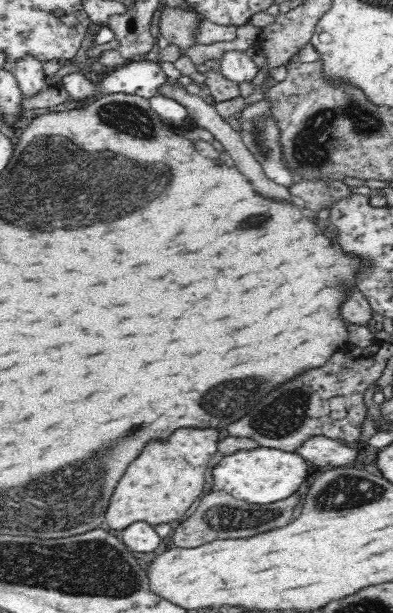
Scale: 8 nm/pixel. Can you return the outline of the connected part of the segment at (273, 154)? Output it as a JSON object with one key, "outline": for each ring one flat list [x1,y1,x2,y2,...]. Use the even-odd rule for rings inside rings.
{"outline":[[264,99,247,106,238,120,239,134,245,146,261,163,267,177,289,188,294,184,293,177,282,157,280,130,276,120,270,115,271,107,273,107,272,102]]}

